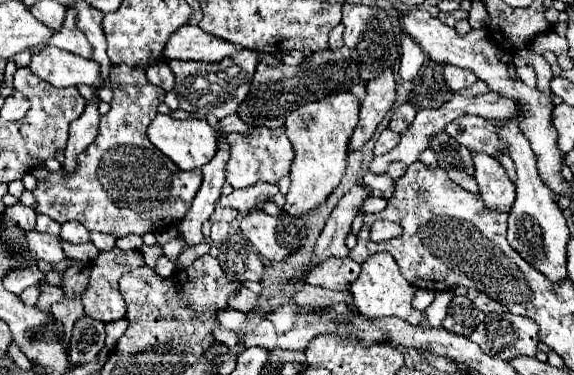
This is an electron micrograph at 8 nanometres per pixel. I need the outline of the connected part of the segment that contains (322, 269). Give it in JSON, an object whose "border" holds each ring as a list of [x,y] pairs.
{"border":[[[350,257],[326,259],[324,263],[316,265],[310,271],[308,283],[324,289],[332,289],[332,291],[344,291],[344,289],[350,289],[350,283],[358,279],[358,273],[360,273],[360,263],[352,261]]]}

